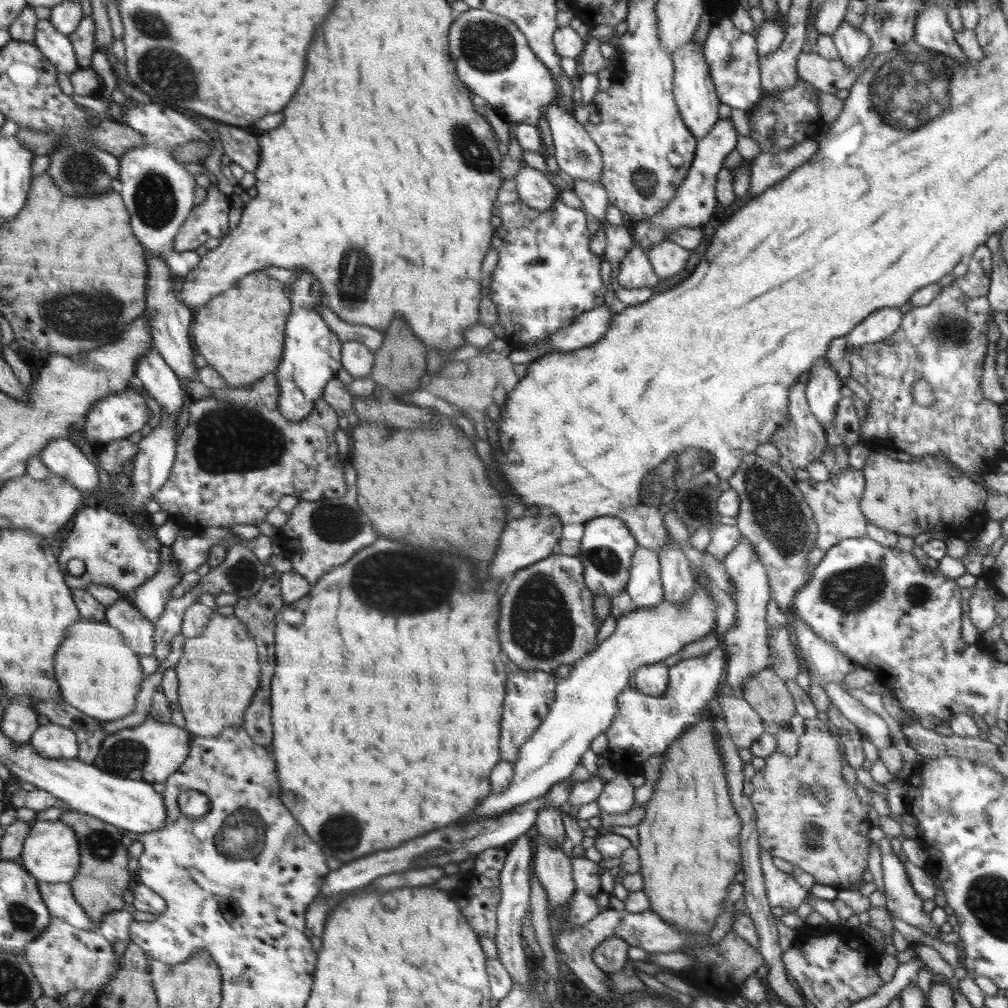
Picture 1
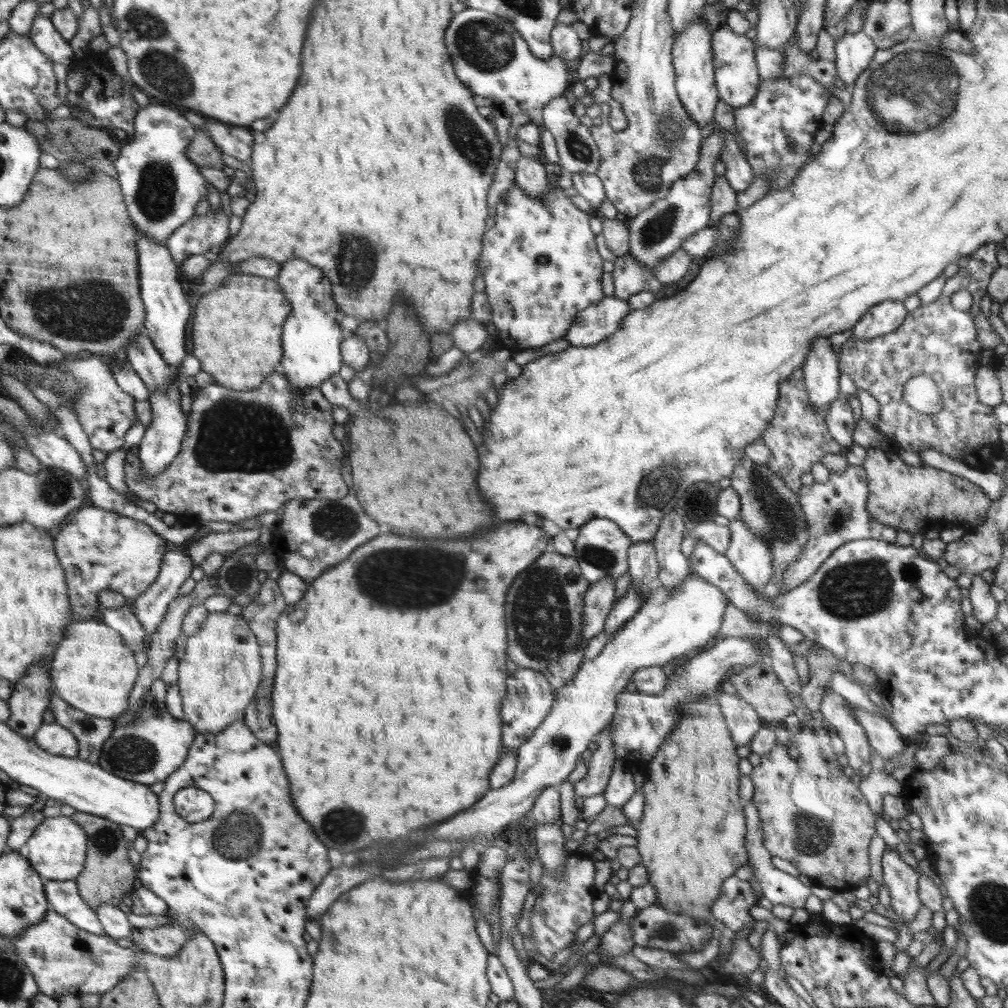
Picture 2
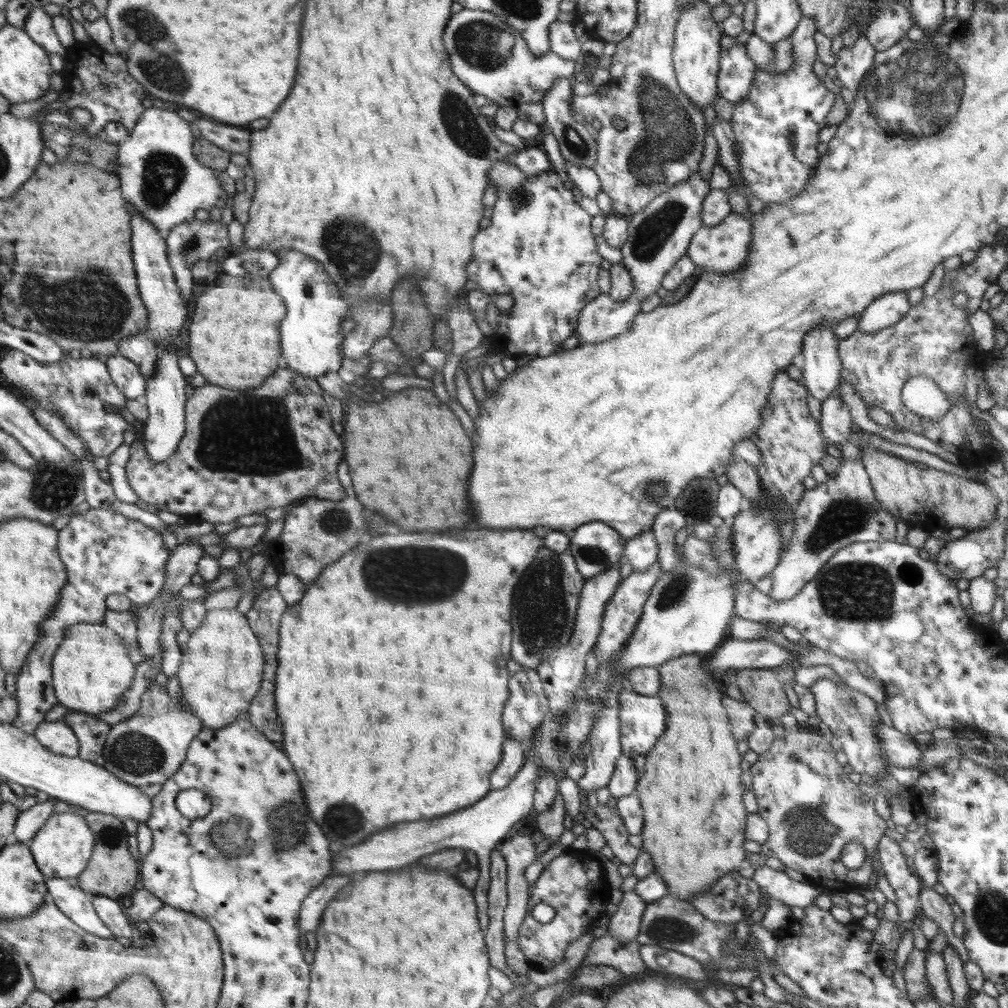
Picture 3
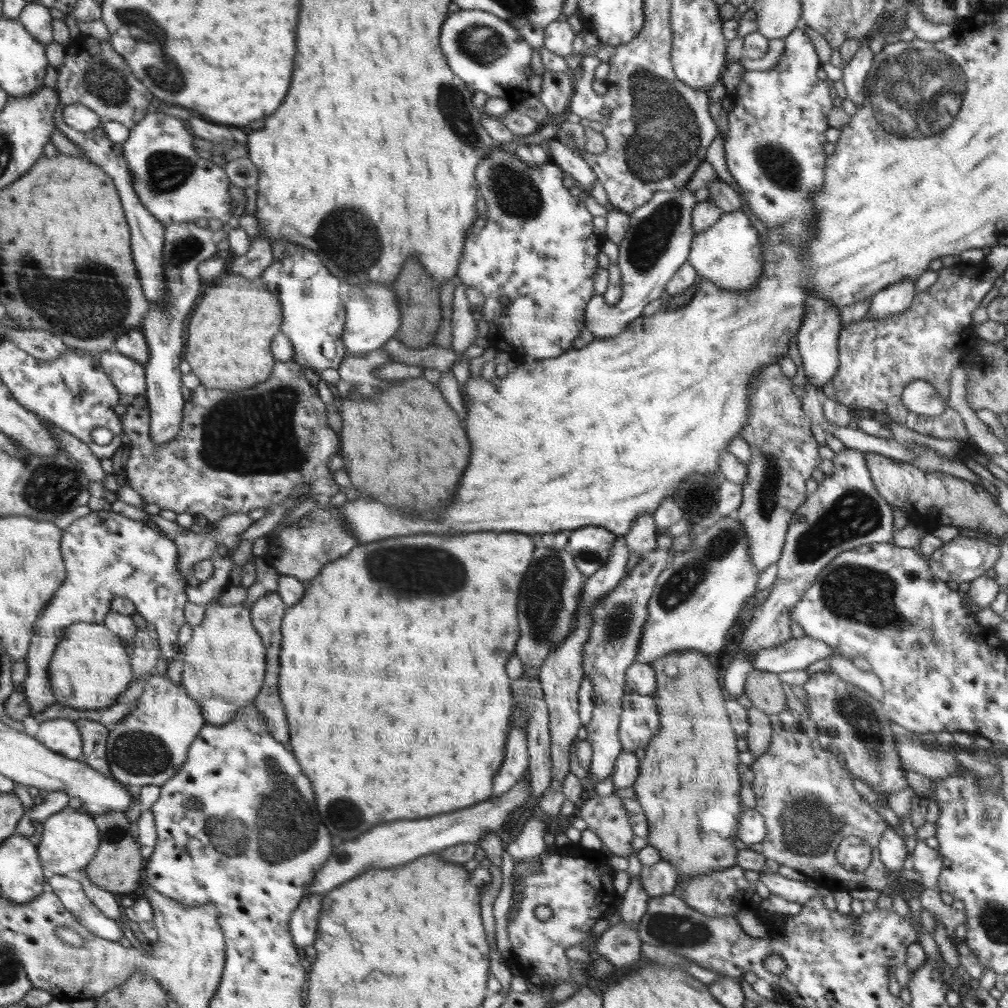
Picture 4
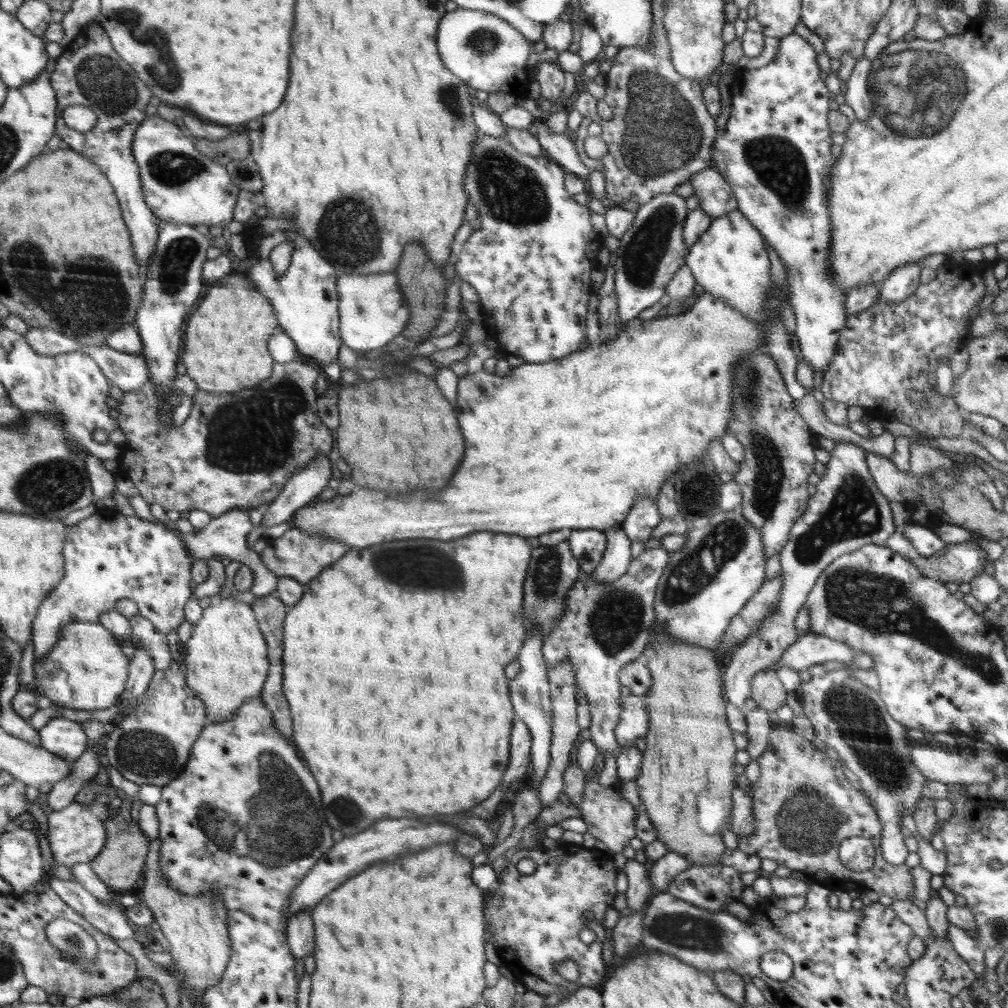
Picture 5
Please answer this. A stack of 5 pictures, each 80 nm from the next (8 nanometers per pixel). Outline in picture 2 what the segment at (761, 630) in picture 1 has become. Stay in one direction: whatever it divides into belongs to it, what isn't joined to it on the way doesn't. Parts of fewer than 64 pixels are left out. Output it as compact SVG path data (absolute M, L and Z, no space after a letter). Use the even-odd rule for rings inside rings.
M741 517L730 521L731 541L726 559L756 591L763 593L772 578L772 554L767 540L756 536Z

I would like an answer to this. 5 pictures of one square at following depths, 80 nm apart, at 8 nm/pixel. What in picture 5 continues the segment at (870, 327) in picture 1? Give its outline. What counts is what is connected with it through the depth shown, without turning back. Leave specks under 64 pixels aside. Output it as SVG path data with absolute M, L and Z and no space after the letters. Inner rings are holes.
M911 262L893 270L880 282L878 299L881 302L902 302L912 296L921 285L919 276L922 269L920 263Z

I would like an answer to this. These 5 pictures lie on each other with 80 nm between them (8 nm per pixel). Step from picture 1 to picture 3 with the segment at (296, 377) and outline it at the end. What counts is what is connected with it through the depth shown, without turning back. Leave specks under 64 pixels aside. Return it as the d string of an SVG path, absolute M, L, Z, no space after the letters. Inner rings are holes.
M281 250L278 252L277 267L267 278L273 288L285 300L287 315L281 323L281 345L284 366L295 370L304 378L318 378L327 372L337 372L345 358L344 340L346 332L342 329L342 320L349 304L341 297L340 288L329 273L324 272L321 264L306 256L305 253L294 250Z

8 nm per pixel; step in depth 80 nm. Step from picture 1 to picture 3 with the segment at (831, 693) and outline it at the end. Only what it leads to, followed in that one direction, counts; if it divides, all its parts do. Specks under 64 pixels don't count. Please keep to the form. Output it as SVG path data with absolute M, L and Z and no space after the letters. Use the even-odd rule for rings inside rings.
M883 722L875 728L875 733L890 765L902 768L919 767L923 751L918 749L911 735L904 734Z

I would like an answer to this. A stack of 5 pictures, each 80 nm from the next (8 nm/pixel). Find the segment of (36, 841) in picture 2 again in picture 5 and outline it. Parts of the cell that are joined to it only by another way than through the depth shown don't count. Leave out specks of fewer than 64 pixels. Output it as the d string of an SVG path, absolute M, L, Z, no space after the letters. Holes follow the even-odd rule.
M73 801L66 808L56 810L47 815L47 833L53 860L50 867L65 866L72 868L81 862L89 863L104 850L109 834L106 832L104 820L90 812L89 805Z

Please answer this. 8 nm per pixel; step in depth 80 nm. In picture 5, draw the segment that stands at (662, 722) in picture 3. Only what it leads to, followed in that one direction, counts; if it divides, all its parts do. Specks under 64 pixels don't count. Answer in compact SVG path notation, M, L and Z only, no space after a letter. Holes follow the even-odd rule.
M629 695L621 700L621 713L614 729L616 742L621 747L635 746L638 738L647 736L648 709L643 696Z

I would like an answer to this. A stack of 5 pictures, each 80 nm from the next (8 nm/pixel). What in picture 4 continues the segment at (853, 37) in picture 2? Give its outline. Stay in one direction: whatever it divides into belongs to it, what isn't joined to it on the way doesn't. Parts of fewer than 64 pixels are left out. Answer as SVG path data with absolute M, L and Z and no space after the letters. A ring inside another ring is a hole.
M868 42L861 43L851 59L840 67L848 98L858 110L868 107L867 98L864 96L864 83L872 68L874 55L875 52L868 46Z

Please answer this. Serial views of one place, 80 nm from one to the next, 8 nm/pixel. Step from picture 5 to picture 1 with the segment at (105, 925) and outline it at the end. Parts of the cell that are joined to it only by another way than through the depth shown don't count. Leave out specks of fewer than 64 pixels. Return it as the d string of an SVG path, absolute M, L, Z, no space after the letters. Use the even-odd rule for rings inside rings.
M40 882L41 896L56 918L79 929L98 931L85 909L77 903L70 883Z

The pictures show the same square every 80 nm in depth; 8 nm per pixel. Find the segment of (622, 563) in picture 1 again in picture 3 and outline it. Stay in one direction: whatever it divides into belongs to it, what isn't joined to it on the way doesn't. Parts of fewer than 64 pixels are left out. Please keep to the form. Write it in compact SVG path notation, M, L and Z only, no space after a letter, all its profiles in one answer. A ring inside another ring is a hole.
M590 521L575 529L568 553L585 579L602 574L621 562L627 539L608 523Z

